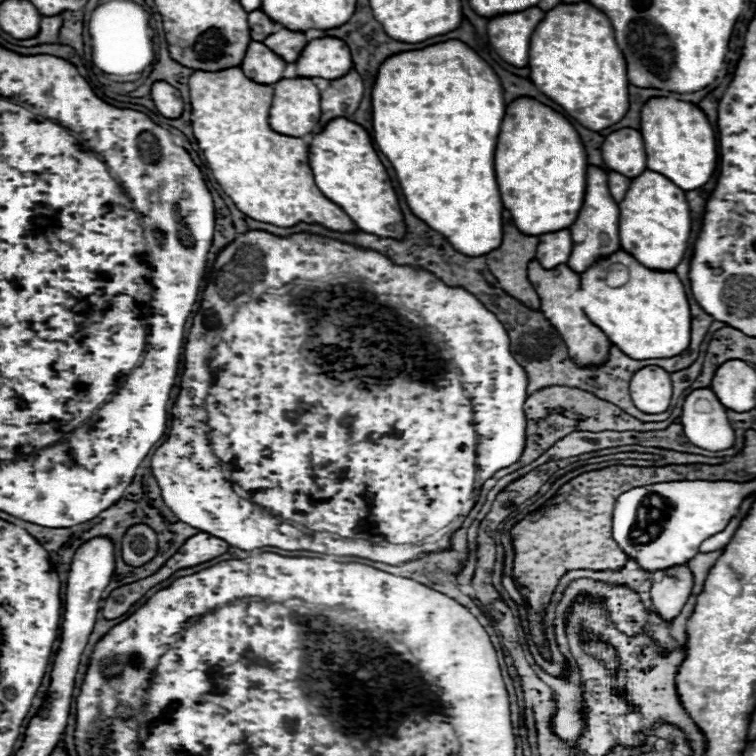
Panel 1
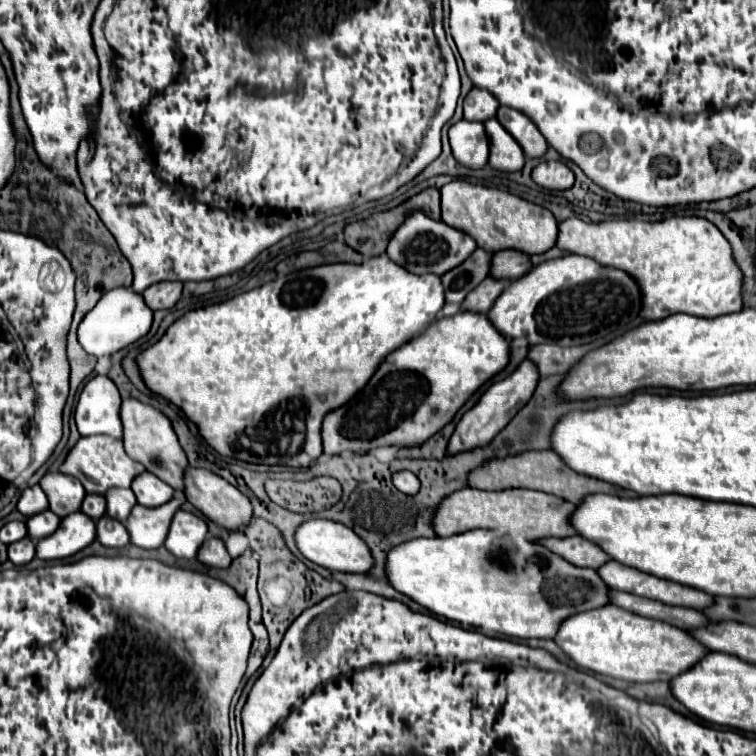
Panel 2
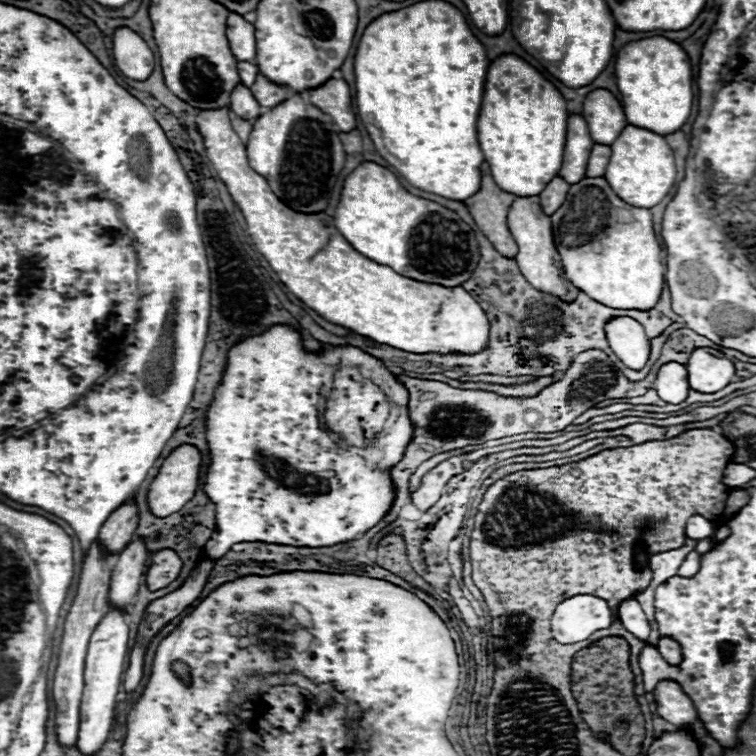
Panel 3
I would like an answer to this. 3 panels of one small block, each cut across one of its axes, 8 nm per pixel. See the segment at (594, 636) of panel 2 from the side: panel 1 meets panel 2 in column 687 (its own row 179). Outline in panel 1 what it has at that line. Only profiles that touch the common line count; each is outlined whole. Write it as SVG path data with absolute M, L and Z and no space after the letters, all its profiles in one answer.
M644 170L638 178L632 178L618 210L618 234L622 248L652 270L674 270L682 260L690 236L690 208L684 190L674 186L674 182L664 174Z

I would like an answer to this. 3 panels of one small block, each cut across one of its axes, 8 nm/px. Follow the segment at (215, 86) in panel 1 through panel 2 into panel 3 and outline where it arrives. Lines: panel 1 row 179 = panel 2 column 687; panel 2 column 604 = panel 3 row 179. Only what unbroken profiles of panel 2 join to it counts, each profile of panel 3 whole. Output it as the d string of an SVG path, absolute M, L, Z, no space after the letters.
M228 106L218 110L200 110L200 114L196 116L198 132L204 138L208 160L212 162L212 168L216 170L218 178L226 184L232 200L240 208L248 226L248 234L254 240L258 252L268 260L272 270L278 274L278 278L288 286L292 294L296 294L306 306L316 310L328 322L340 324L362 336L372 338L378 344L388 344L398 350L416 352L416 354L426 354L426 352L474 354L486 346L488 330L490 330L488 320L484 318L486 314L480 308L480 304L474 302L474 298L466 294L466 290L462 290L462 286L446 288L446 286L416 282L412 278L400 276L398 272L390 270L390 266L372 262L370 258L364 258L360 252L356 252L346 242L346 238L336 230L332 216L328 216L326 212L302 214L284 206L284 202L278 200L278 196L270 190L266 178L262 178L250 168L246 158L246 146L234 132L228 112L230 112Z

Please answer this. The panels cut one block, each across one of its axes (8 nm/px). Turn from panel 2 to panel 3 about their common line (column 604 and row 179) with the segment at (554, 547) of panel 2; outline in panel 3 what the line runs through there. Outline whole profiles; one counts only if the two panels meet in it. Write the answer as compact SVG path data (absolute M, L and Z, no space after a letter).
M556 176L556 178L546 186L546 190L542 190L542 194L540 194L540 204L542 204L544 214L552 216L552 214L564 204L566 194L568 194L568 188L570 188L570 186L568 186L560 176Z

